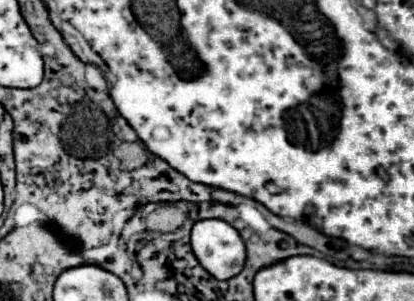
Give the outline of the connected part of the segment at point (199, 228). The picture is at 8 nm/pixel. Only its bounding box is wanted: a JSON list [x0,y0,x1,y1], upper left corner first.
[191,219,245,279]

